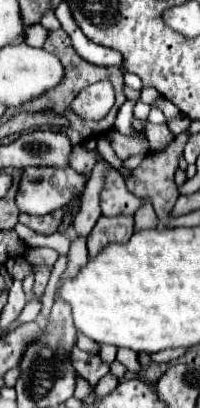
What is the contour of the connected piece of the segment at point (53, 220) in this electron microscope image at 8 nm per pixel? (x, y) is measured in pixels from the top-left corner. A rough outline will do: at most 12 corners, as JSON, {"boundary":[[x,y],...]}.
{"boundary":[[62,210],[48,216],[20,214],[34,232],[52,234],[62,222]]}

